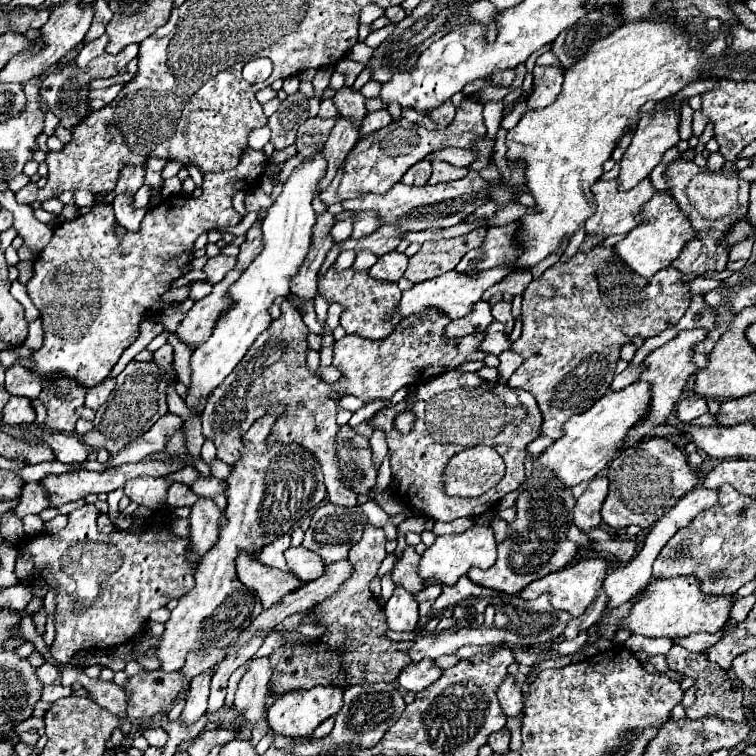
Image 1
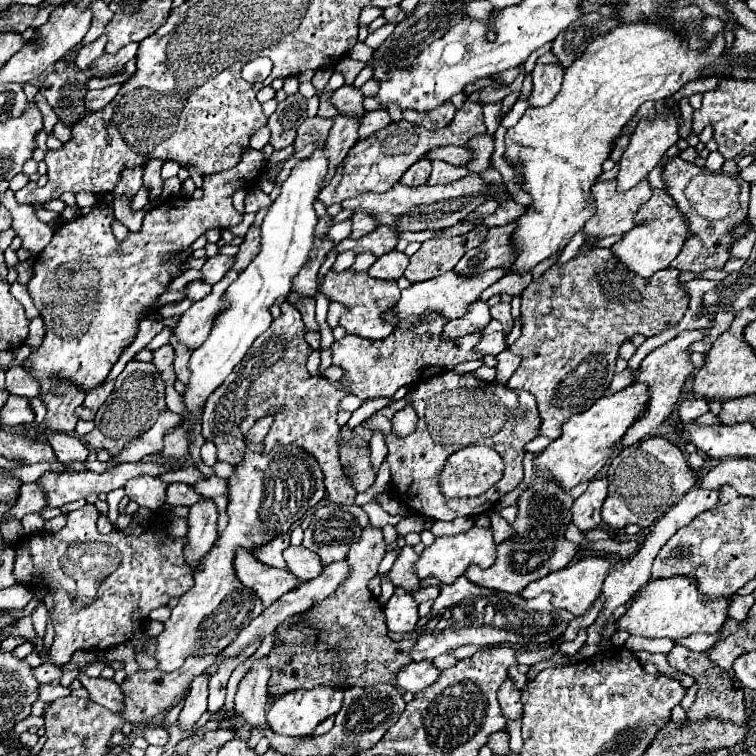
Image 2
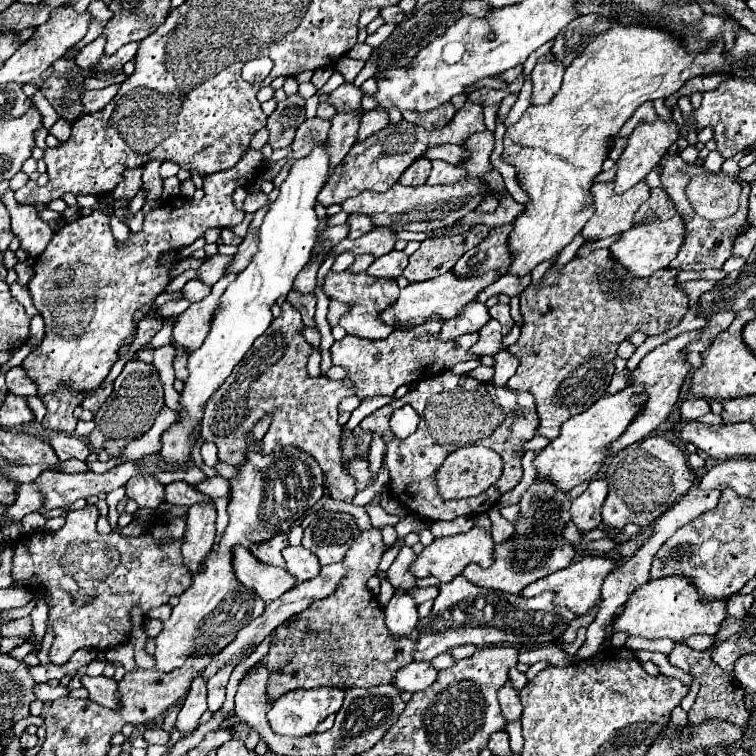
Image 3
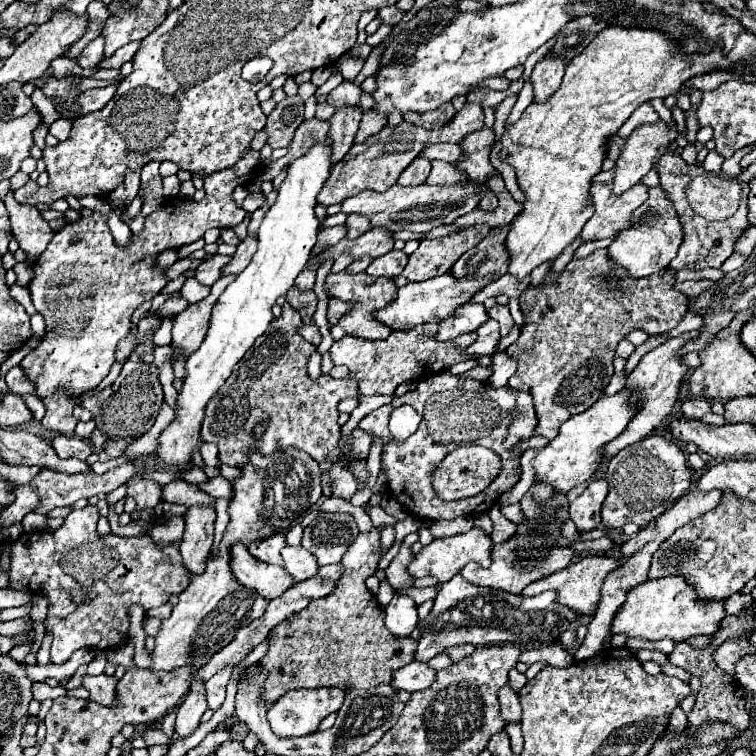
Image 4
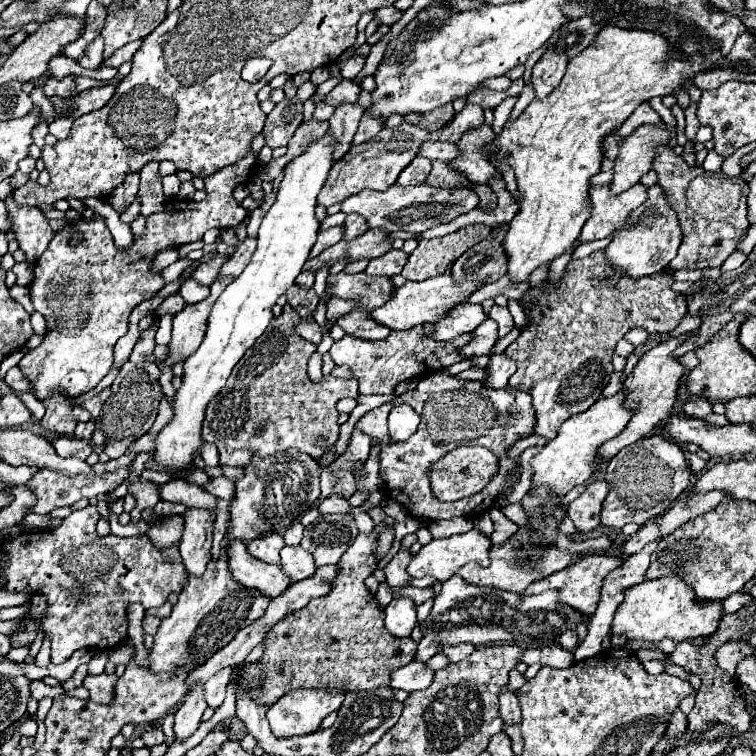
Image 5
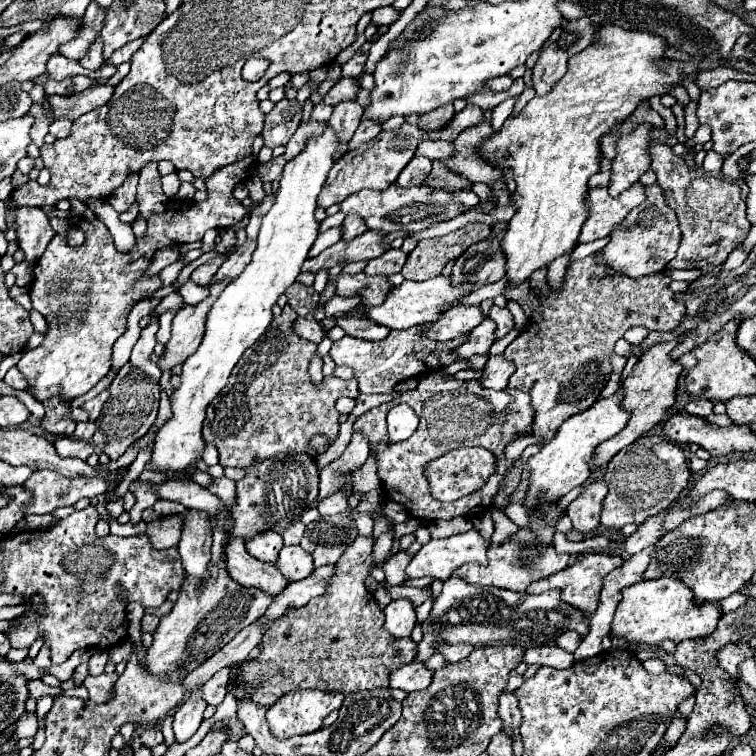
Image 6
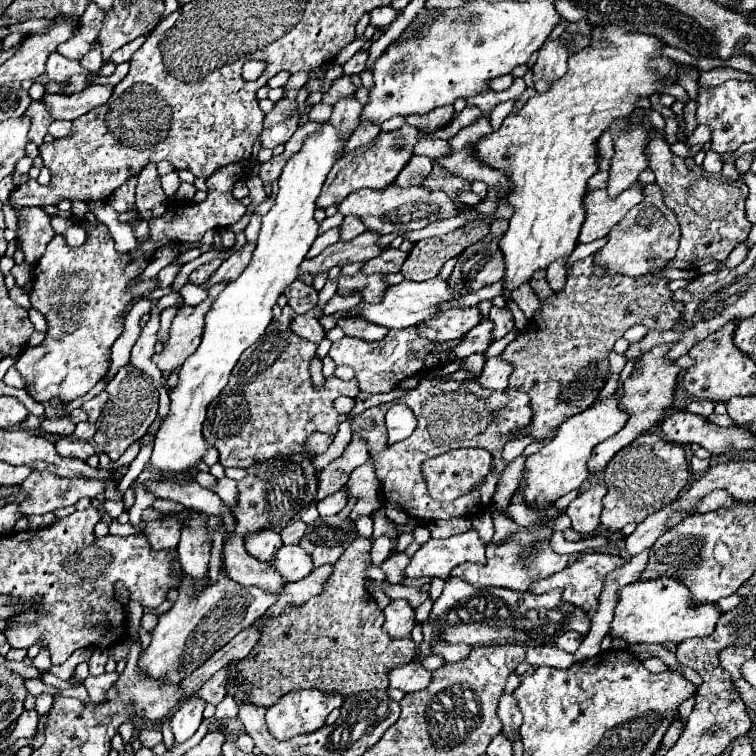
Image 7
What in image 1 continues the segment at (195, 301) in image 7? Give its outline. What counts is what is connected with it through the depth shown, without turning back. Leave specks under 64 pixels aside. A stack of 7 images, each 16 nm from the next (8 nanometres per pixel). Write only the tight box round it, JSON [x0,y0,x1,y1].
[189,281,212,301]

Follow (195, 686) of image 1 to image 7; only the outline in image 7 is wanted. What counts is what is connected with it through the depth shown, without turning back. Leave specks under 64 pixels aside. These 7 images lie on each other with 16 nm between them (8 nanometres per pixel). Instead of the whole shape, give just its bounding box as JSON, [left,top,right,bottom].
[170,694,204,744]

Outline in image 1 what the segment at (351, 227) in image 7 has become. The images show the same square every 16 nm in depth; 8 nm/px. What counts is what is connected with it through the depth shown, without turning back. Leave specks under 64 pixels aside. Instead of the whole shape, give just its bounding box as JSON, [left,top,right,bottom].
[352,212,380,238]

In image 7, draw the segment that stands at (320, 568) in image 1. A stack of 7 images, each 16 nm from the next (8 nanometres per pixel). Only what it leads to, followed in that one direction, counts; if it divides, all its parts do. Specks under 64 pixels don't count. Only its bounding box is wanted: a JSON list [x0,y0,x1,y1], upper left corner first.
[270,544,312,582]

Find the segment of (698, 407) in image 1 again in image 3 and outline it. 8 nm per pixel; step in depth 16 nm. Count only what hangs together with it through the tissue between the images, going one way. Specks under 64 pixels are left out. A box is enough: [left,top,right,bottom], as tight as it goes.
[680,398,710,420]

